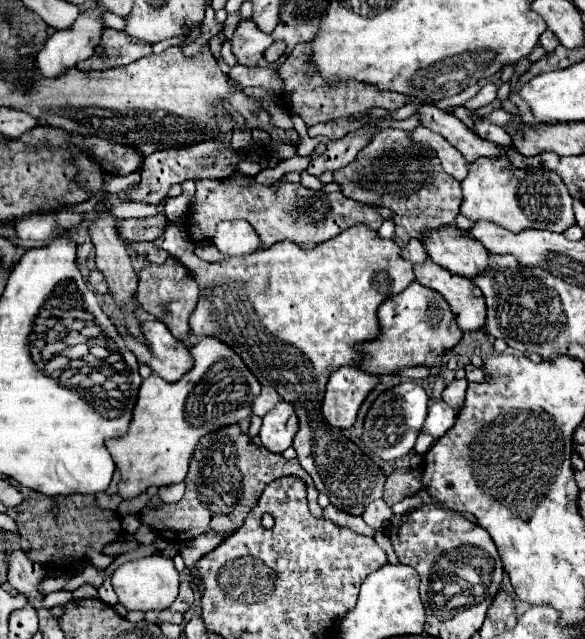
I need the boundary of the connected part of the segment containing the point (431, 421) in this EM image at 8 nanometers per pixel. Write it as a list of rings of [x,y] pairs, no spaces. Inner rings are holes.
[[[436,400],[428,408],[428,416],[422,424],[422,432],[428,432],[434,440],[438,440],[454,424],[454,420],[456,420],[456,410],[452,410],[444,400]]]

